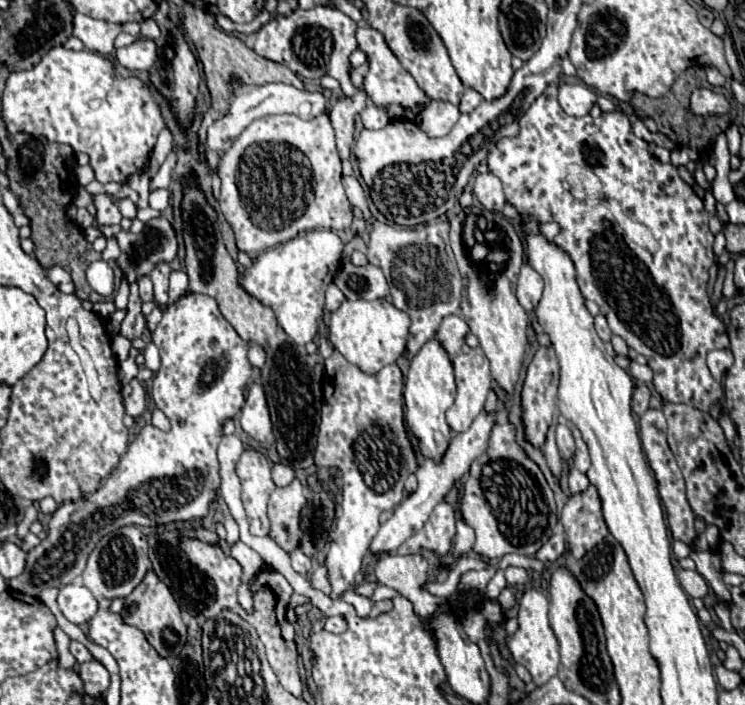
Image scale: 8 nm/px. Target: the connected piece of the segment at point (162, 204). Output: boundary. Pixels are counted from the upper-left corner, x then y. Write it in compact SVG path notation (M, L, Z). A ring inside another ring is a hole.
M155 189L149 195L149 205L157 211L165 211L169 205L169 191L167 189Z

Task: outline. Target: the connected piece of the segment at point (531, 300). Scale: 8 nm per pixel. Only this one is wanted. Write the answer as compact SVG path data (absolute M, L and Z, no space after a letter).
M523 265L521 273L519 273L519 281L517 281L517 299L529 315L537 307L541 293L543 293L541 275L537 275L537 271L533 271L529 265Z

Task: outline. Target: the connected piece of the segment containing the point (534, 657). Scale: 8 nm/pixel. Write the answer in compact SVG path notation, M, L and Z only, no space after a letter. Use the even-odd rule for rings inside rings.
M527 591L519 599L519 631L507 639L513 659L529 669L537 687L547 683L551 677L555 677L557 667L559 667L559 643L557 643L557 637L553 635L553 629L549 625L547 611L549 611L547 597L539 591Z

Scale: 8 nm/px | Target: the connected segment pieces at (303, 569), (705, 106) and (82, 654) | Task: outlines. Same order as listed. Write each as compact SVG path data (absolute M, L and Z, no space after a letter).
M295 549L295 551L291 553L291 559L293 559L293 569L295 569L297 573L301 573L301 575L307 575L307 573L309 573L309 569L311 569L311 559L305 557L299 549Z
M695 89L691 95L691 111L695 115L724 115L729 113L729 103L723 95L709 89Z
M71 641L71 647L69 647L69 651L71 651L71 653L73 653L73 657L77 659L77 663L95 661L95 657L89 653L89 649L87 649L83 643L79 643L79 641Z

